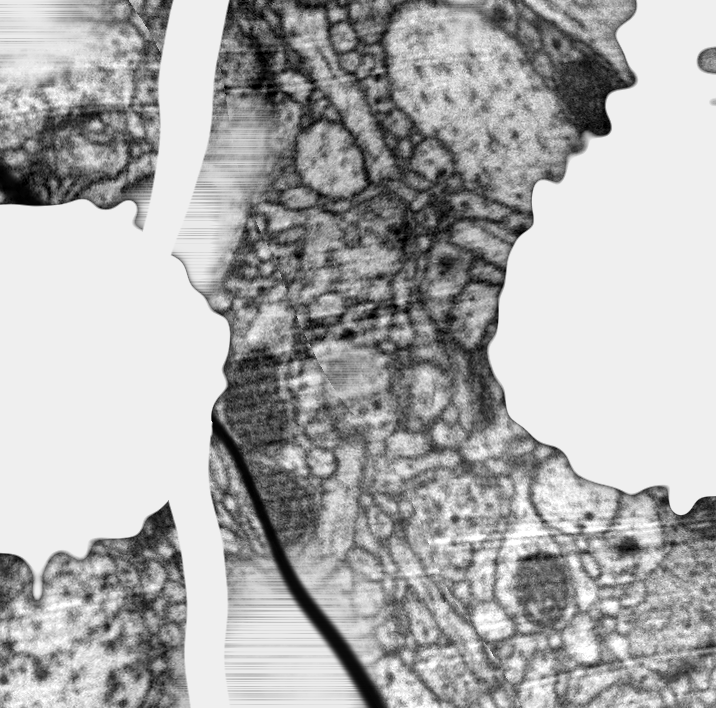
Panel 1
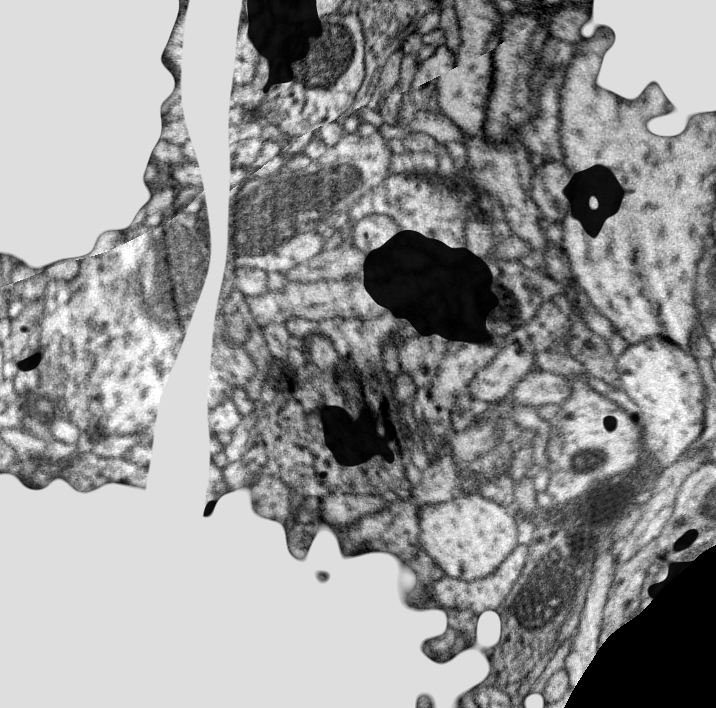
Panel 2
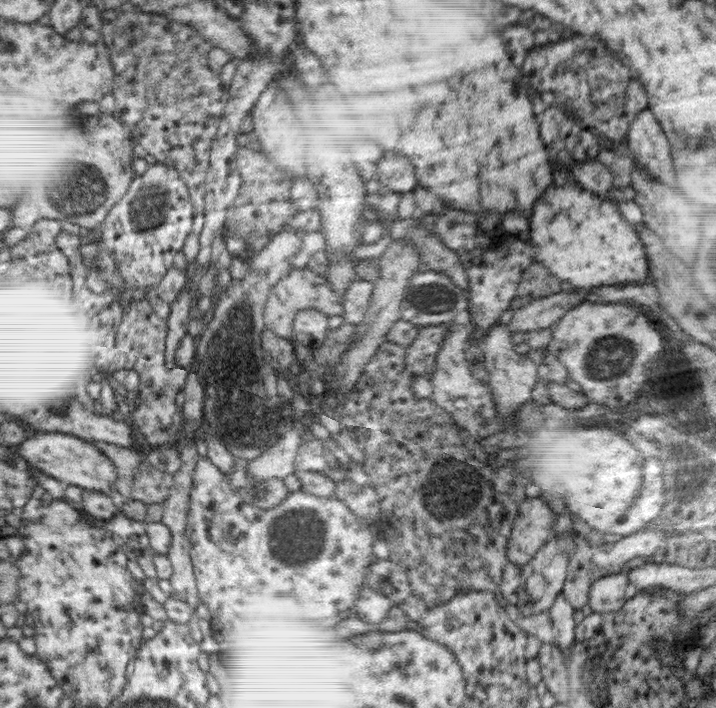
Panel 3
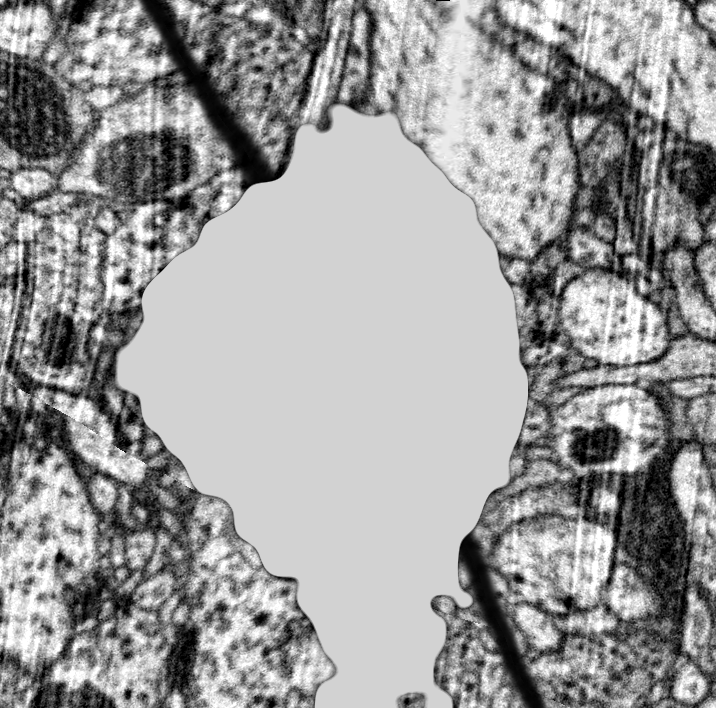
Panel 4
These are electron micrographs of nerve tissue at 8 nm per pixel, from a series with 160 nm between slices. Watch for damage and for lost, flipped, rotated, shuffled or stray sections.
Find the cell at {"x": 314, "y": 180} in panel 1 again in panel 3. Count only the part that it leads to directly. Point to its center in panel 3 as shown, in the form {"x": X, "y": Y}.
{"x": 275, "y": 121}

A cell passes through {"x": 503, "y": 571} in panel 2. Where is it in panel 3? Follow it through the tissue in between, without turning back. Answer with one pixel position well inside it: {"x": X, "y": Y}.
{"x": 647, "y": 508}

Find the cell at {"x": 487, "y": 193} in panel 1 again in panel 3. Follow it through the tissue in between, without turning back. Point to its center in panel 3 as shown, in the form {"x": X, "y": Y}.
{"x": 429, "y": 78}

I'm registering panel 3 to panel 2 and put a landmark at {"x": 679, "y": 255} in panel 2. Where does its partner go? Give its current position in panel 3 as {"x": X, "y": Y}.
{"x": 521, "y": 116}

